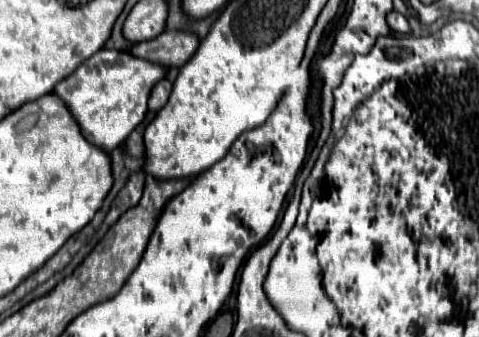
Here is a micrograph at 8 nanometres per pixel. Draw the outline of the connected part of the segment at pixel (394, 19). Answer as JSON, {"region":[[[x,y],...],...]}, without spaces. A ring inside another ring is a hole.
{"region":[[[391,12],[391,14],[387,14],[387,24],[389,24],[389,28],[391,28],[393,32],[399,32],[399,34],[409,32],[409,24],[407,24],[405,16],[399,14],[399,12]]]}

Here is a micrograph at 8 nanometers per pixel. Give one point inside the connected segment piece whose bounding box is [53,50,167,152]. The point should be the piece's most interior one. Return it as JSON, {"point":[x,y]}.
{"point":[107,94]}

